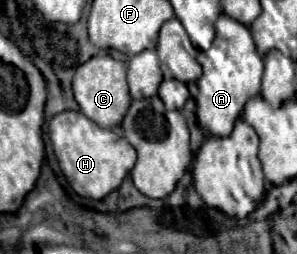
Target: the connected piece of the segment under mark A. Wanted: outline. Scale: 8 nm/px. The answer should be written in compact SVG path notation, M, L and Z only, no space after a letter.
M218 19L216 39L208 51L198 53L198 63L204 71L202 77L198 79L200 87L200 93L196 97L198 123L206 133L226 137L232 133L234 121L240 117L244 103L260 93L260 77L264 69L262 57L256 51L248 27L240 25L236 19Z

